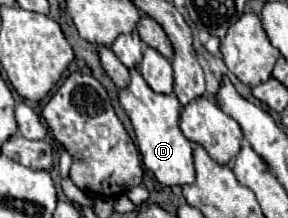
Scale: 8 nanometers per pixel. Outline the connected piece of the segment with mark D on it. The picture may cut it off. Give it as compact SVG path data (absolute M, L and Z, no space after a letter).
M130 68L130 84L118 92L118 100L134 126L142 162L148 170L154 172L156 180L164 186L192 184L194 182L192 144L186 140L186 136L178 126L180 110L182 110L178 98L174 94L158 94L150 90L142 74L136 68Z

